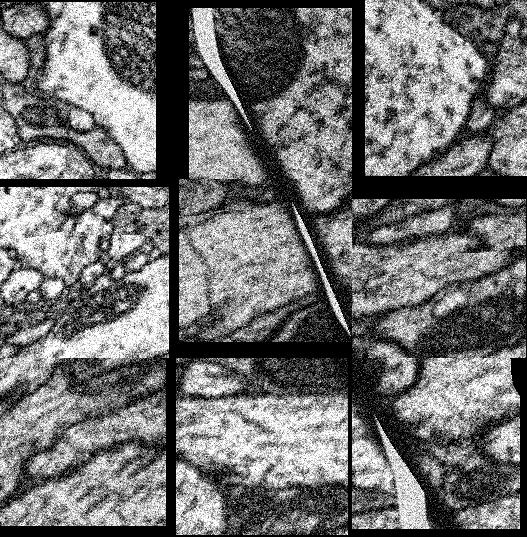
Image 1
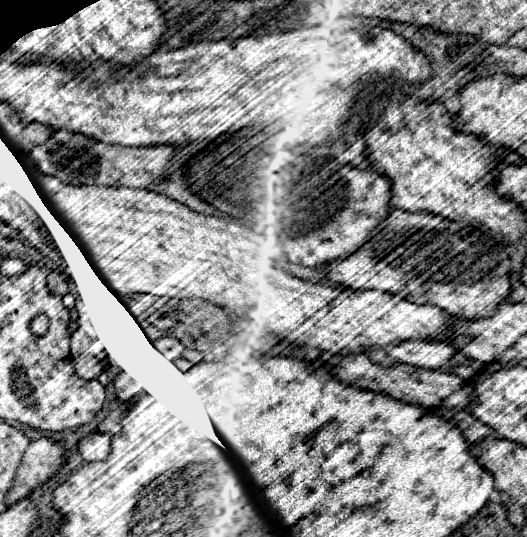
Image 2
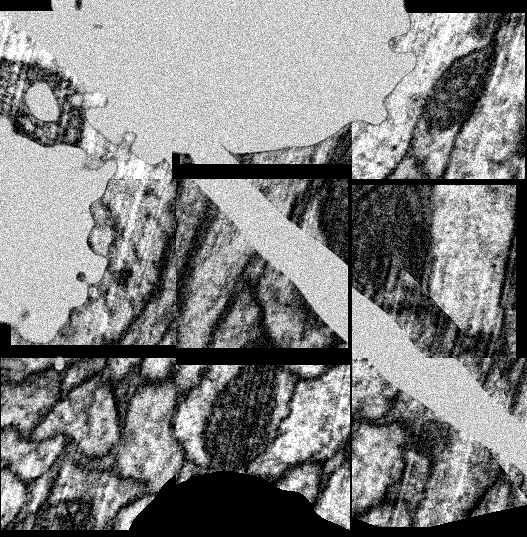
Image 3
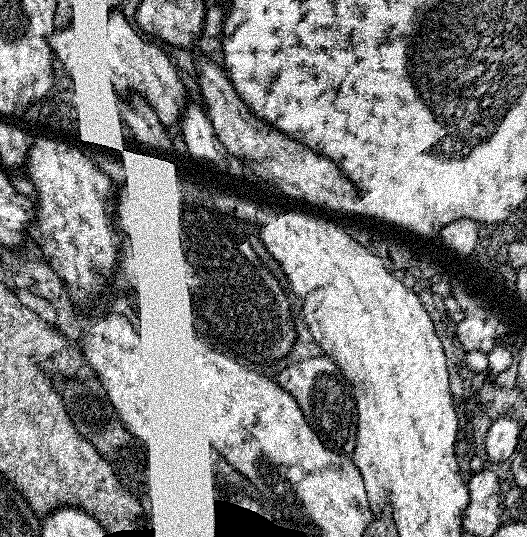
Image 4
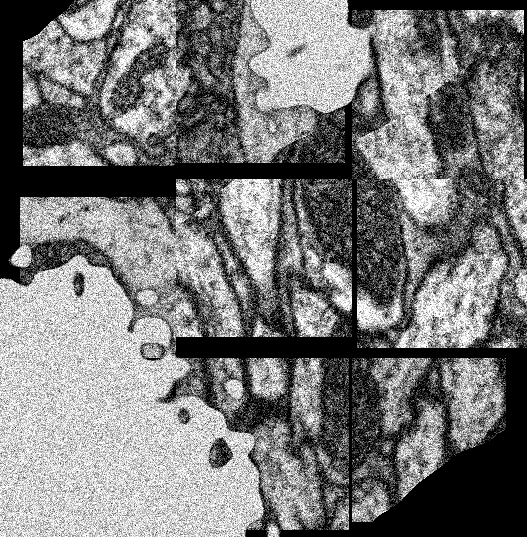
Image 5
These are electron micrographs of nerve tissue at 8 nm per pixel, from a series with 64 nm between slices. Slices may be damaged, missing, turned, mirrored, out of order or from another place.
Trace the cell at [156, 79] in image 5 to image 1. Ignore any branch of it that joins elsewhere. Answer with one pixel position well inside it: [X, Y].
[8, 218]

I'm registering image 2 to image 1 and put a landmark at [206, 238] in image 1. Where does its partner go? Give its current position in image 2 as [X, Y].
[166, 282]

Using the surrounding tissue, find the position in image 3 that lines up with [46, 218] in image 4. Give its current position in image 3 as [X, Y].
[363, 398]

